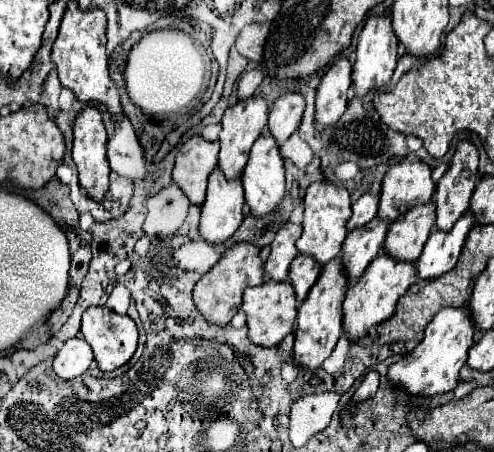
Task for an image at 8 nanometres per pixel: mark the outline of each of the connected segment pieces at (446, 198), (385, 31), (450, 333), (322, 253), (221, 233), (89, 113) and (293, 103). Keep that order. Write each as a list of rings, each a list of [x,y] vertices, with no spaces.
[[[458,141],[452,163],[438,181],[434,193],[438,229],[452,229],[452,225],[468,211],[476,187],[476,173],[478,149],[470,141]]]
[[[370,15],[360,31],[358,47],[356,47],[356,61],[354,61],[354,69],[352,69],[352,81],[354,81],[356,95],[366,95],[370,89],[378,89],[390,81],[392,71],[398,61],[396,47],[398,47],[398,39],[394,37],[390,17],[388,15]]]
[[[446,307],[436,313],[424,331],[424,339],[416,349],[390,365],[388,377],[392,383],[414,395],[438,395],[452,391],[458,383],[458,373],[466,363],[468,349],[474,345],[474,321],[470,321],[470,309]]]
[[[316,181],[306,189],[304,195],[304,221],[302,221],[302,237],[296,241],[300,253],[312,255],[320,265],[326,265],[330,259],[342,253],[342,241],[346,239],[346,223],[352,215],[350,209],[350,193],[346,187],[338,187],[328,181]]]
[[[218,165],[208,177],[208,195],[202,205],[200,233],[210,243],[224,243],[240,227],[244,213],[244,189],[242,181],[230,181],[222,177]]]
[[[84,107],[74,123],[72,123],[72,133],[74,133],[74,139],[72,139],[72,159],[78,167],[78,173],[80,173],[80,185],[82,189],[86,191],[88,197],[92,199],[100,199],[102,195],[106,195],[108,191],[108,175],[110,175],[110,167],[108,167],[108,161],[106,161],[106,141],[108,141],[108,135],[106,135],[106,129],[104,129],[104,123],[102,123],[102,115],[96,107]]]
[[[294,91],[294,93],[284,93],[278,97],[270,109],[270,119],[268,119],[268,129],[282,145],[298,127],[304,111],[304,95]]]

